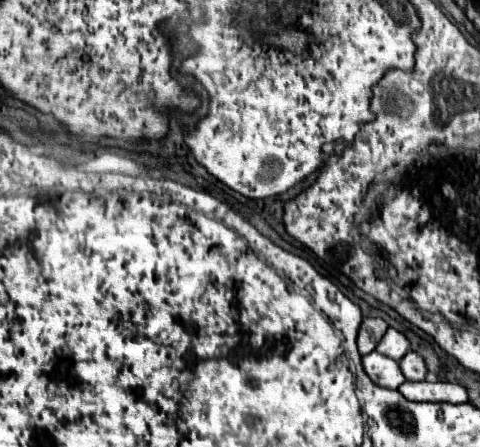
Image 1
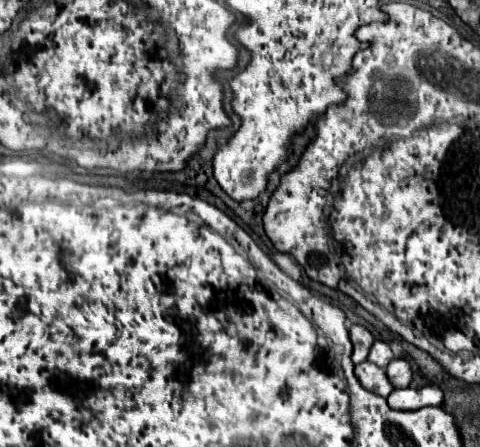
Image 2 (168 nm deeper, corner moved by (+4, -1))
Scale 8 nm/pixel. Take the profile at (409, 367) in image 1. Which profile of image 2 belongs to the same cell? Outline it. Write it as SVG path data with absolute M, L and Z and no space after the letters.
M394 359L386 367L386 373L388 373L388 379L392 381L392 385L398 389L408 387L412 381L412 369L410 369L410 363L406 359Z

